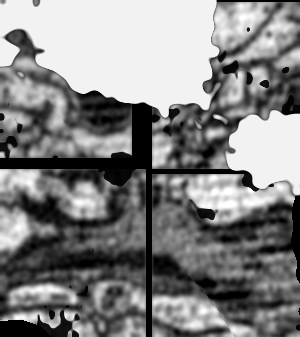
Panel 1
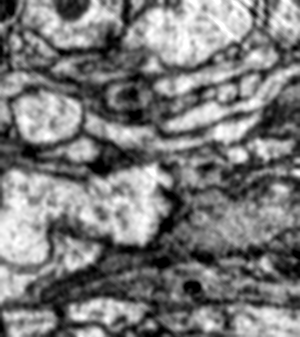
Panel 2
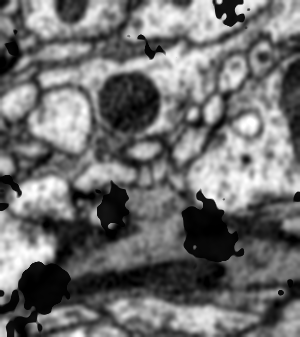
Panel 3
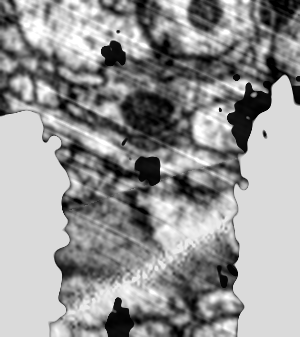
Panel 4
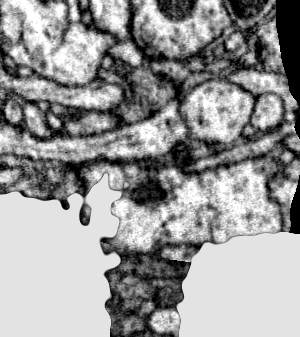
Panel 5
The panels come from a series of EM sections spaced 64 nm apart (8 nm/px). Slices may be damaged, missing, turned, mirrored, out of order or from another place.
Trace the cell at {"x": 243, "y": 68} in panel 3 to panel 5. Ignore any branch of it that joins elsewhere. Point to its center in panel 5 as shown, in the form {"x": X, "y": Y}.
{"x": 37, "y": 123}

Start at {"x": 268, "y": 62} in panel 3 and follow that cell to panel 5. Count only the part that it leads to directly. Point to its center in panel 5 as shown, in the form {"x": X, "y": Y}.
{"x": 14, "y": 114}

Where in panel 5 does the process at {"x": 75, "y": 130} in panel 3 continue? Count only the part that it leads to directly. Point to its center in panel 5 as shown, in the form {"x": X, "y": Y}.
{"x": 215, "y": 112}

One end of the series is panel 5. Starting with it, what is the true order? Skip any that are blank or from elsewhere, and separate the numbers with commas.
5, 2, 4, 1, 3

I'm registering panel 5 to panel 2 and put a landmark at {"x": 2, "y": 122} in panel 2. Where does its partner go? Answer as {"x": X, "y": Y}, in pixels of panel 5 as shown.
{"x": 256, "y": 117}

